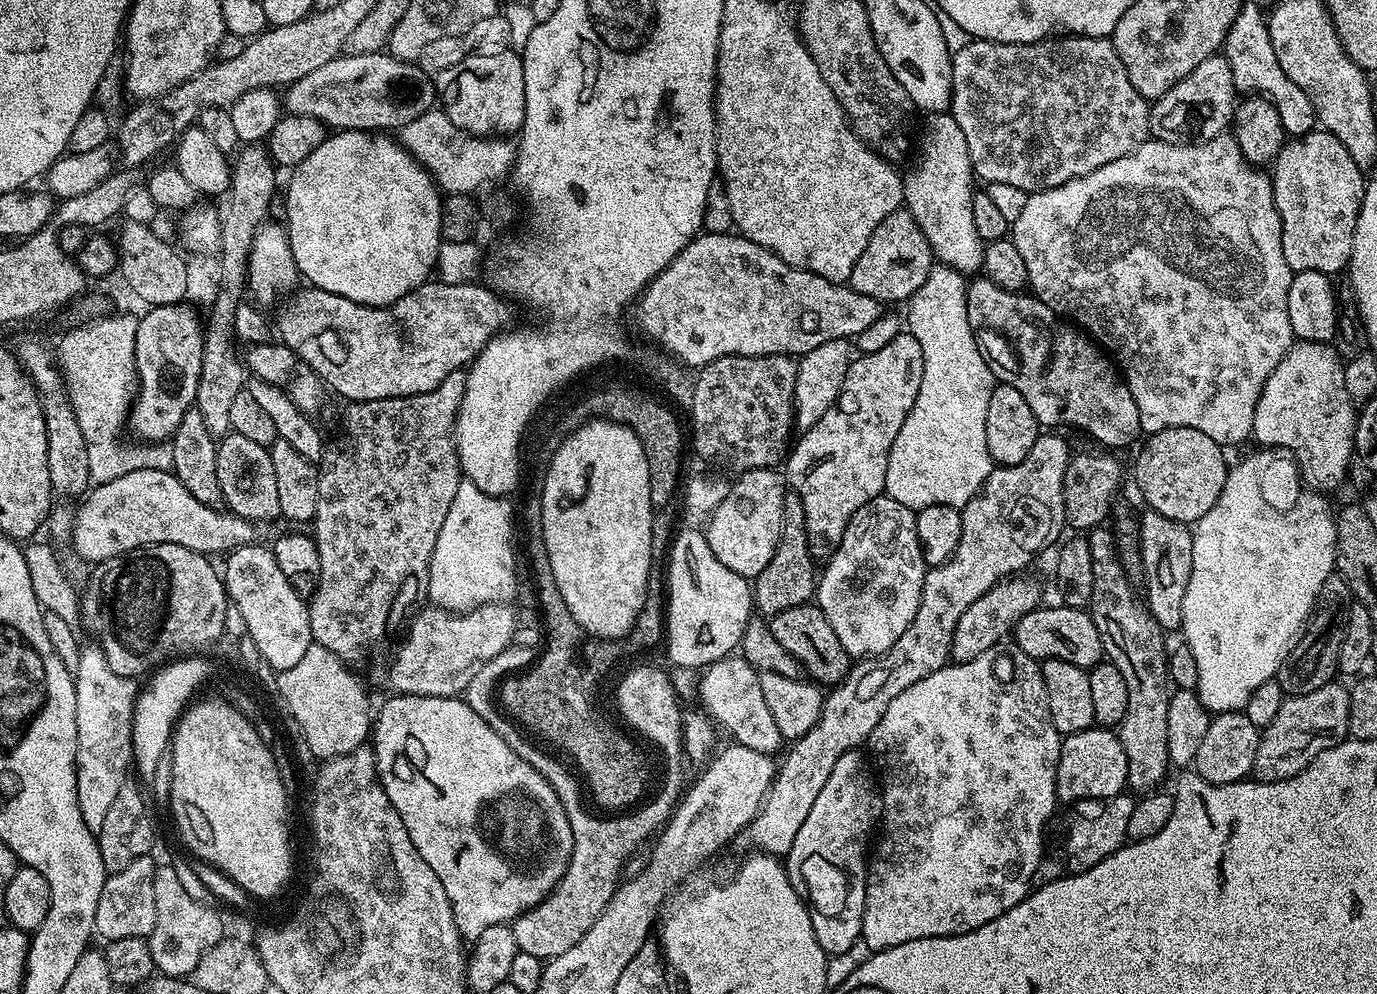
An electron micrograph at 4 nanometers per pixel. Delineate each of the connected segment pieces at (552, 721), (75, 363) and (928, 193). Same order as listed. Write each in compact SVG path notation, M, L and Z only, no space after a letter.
M532 498L525 506L524 524L528 527L528 556L532 559L532 572L536 575L536 596L540 599L540 612L544 615L544 632L548 635L548 641L544 644L544 652L542 648L531 667L519 674L509 675L499 685L499 707L506 713L507 719L509 716L517 720L538 739L553 744L560 752L568 751L567 759L578 769L590 793L591 803L596 803L597 809L631 809L648 784L648 756L640 749L641 741L635 735L627 736L628 732L620 724L621 729L604 717L596 695L600 692L600 679L607 674L608 668L643 648L661 643L665 635L666 588L656 588L656 576L648 576L648 596L636 625L623 642L586 639L584 629L574 622L574 614L570 614L570 606L566 606L566 598L562 598L558 590L558 582L554 582L542 534L539 499Z
M124 312L121 316L112 316L113 314L105 314L98 320L90 320L87 322L77 323L77 328L72 328L60 340L60 345L55 345L54 355L56 363L61 374L64 375L64 384L68 388L68 397L70 398L70 406L74 406L74 414L78 418L78 426L82 426L82 438L86 438L86 454L90 454L90 474L96 484L105 484L114 478L122 478L122 474L126 474L130 470L142 470L143 468L163 468L165 470L172 467L172 449L165 446L163 443L149 444L145 443L143 446L136 446L140 448L131 448L128 444L123 444L120 441L120 435L125 435L126 425L128 422L128 414L132 411L132 401L136 399L136 390L138 381L136 379L136 359L134 358L134 338L138 334L138 319L135 315Z
M951 111L934 112L927 117L924 124L924 137L919 137L918 152L920 148L920 161L916 168L912 168L903 177L904 204L908 212L926 234L926 240L932 246L932 255L939 263L950 266L954 270L971 274L979 273L984 267L984 241L978 238L978 230L974 230L974 206L972 194L974 191L974 173L970 162L970 146L966 146L966 137L962 135L962 129L952 116Z

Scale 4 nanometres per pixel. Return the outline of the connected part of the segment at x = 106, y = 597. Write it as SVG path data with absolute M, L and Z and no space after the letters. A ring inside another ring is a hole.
M147 544L125 556L104 560L91 569L88 589L83 589L80 615L83 627L93 632L114 674L147 677L169 661L203 653L219 638L228 624L230 601L223 575L203 552L186 550L181 544Z

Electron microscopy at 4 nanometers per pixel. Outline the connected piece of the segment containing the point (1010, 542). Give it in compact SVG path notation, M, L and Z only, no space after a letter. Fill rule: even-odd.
M1044 432L1035 440L1033 449L1022 462L993 467L979 494L960 512L962 530L958 546L947 557L945 564L937 563L925 571L922 598L918 614L914 614L914 622L902 630L902 638L898 638L898 642L894 642L894 646L890 646L890 650L886 650L883 656L864 658L853 663L843 680L825 695L820 721L806 735L799 736L789 747L792 749L788 753L783 753L784 761L779 761L764 805L746 829L746 836L752 839L752 844L756 847L753 849L777 858L787 857L794 838L798 838L798 830L802 830L802 822L806 822L806 814L810 814L810 806L814 806L822 786L826 786L838 758L869 743L874 726L878 726L878 722L882 722L882 714L886 714L886 706L890 706L890 702L894 702L902 690L910 690L914 682L933 679L947 665L944 663L949 663L954 626L958 626L958 618L962 618L966 606L970 606L974 598L982 598L982 594L986 594L986 590L990 590L990 586L998 581L1025 571L1025 567L1044 548L1052 543L1055 545L1061 539L1060 534L1066 528L1065 470L1071 457L1063 435Z

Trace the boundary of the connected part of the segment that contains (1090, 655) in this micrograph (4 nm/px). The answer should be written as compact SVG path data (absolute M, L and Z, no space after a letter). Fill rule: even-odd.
M1055 606L1036 608L1026 618L1022 618L1015 626L1014 637L1023 655L1031 660L1043 662L1046 660L1061 660L1070 662L1070 666L1090 670L1094 665L1105 659L1104 647L1098 634L1098 626L1094 626L1091 611L1082 608L1065 608Z

